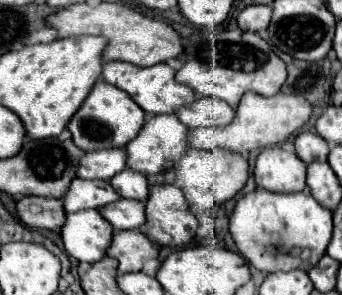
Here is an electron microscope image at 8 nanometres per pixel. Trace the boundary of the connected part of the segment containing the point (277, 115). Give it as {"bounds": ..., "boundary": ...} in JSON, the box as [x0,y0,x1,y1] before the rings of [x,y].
{"bounds":[188,92,312,154],"boundary":[[[246,92],[236,108],[236,116],[230,124],[218,128],[194,128],[188,130],[188,144],[196,150],[210,148],[226,148],[238,154],[246,154],[250,150],[260,150],[272,144],[282,144],[290,134],[294,134],[302,124],[308,122],[312,106],[304,96],[296,94],[276,94],[276,96],[260,96]]]}

